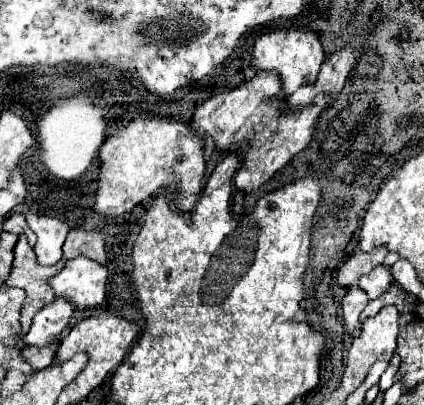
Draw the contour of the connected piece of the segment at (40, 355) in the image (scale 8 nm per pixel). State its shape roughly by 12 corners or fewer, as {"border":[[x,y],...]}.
{"border":[[58,343],[46,347],[24,347],[24,361],[32,371],[40,371],[54,363]]}

